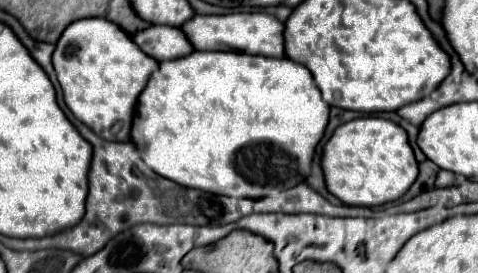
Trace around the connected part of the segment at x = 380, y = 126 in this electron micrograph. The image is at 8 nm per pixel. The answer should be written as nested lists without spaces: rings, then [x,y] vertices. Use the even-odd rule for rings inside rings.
[[[361,117],[339,125],[323,147],[321,169],[325,187],[351,207],[375,207],[399,199],[417,179],[417,161],[407,133],[381,117]]]

